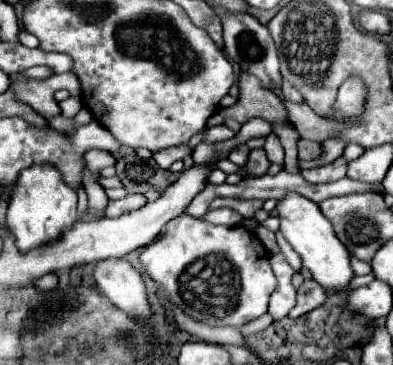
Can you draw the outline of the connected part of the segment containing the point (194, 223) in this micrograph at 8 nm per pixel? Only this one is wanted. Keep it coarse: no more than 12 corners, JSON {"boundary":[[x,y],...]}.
{"boundary":[[189,214],[141,256],[171,304],[243,326],[277,288],[243,226]]}

